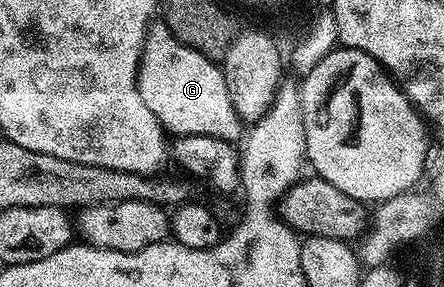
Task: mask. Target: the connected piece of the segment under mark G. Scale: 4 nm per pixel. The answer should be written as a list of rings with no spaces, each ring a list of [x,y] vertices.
[[[162,22],[148,25],[148,36],[144,39],[144,49],[140,55],[138,70],[138,90],[142,94],[142,102],[150,109],[150,114],[158,118],[160,127],[172,136],[189,136],[190,134],[206,134],[210,138],[220,138],[236,142],[245,135],[246,124],[241,120],[238,110],[234,110],[234,102],[230,102],[230,90],[226,86],[223,67],[213,57],[202,54],[190,46],[186,46]]]

